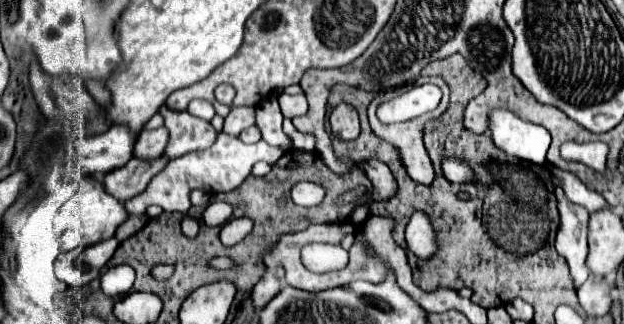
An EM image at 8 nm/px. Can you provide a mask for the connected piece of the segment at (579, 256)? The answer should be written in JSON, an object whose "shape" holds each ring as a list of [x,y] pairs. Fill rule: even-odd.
{"shape":[[[557,184],[555,188],[557,196],[557,208],[559,208],[559,230],[555,236],[555,248],[557,252],[567,260],[571,276],[575,280],[575,286],[581,286],[585,278],[589,276],[587,270],[587,224],[589,224],[589,212],[569,202],[563,188]]]}

